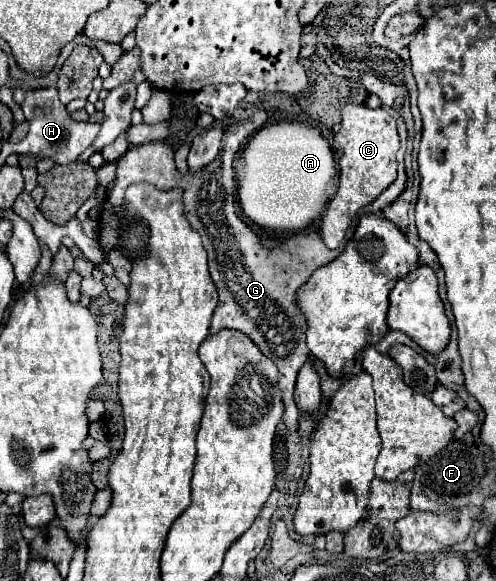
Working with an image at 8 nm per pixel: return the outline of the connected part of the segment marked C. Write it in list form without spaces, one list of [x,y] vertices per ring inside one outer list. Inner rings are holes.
[[[348,103],[342,107],[340,131],[334,135],[336,147],[340,149],[340,185],[334,199],[328,203],[322,217],[322,239],[328,249],[338,249],[354,215],[372,203],[388,185],[396,179],[396,151],[398,131],[396,121],[386,109],[370,109],[366,105]]]

